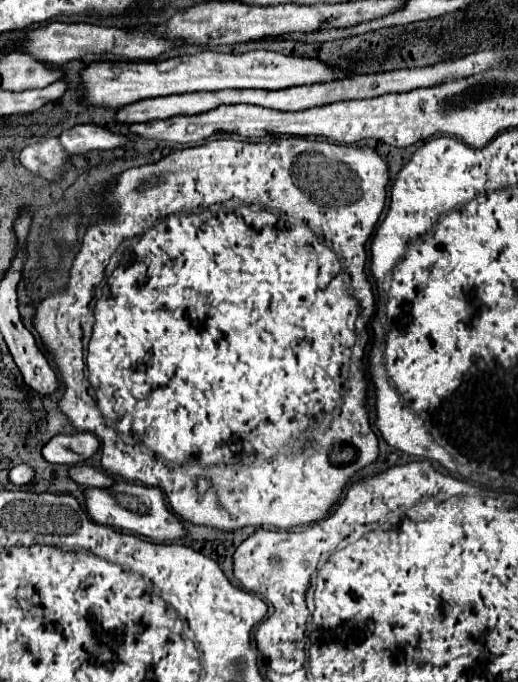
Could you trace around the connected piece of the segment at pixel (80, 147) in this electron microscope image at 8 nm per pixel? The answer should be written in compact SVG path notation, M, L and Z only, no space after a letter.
M78 124L70 130L64 130L58 136L62 148L68 154L84 154L90 150L110 150L126 144L126 138L112 134L106 128L100 128L96 124Z

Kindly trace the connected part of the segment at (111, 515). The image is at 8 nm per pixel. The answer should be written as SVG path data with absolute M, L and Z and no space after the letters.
M114 482L110 488L86 488L84 498L86 498L86 510L90 518L98 524L130 530L150 540L174 540L186 534L184 526L166 506L164 496L158 488L130 484L130 482Z

